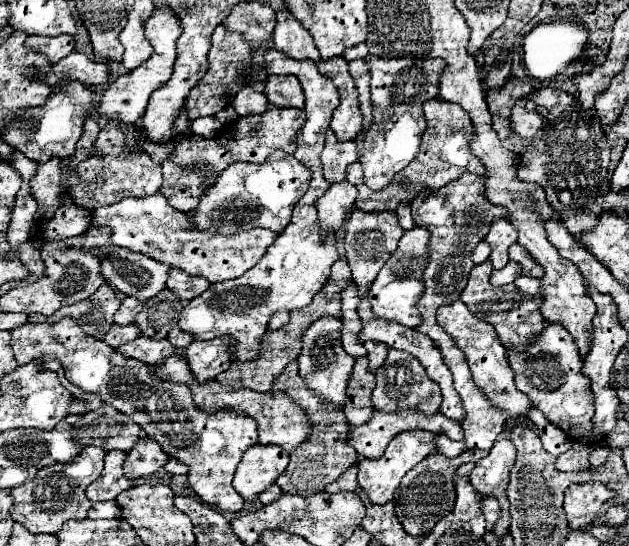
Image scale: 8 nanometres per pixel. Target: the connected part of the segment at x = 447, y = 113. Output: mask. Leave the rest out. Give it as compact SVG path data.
M428 99L424 103L424 115L426 115L426 133L422 137L418 157L404 171L400 171L400 175L396 175L396 179L384 191L372 191L366 187L366 183L362 179L362 165L358 161L348 167L346 179L352 181L358 189L358 197L354 203L356 207L360 207L364 211L396 211L398 203L412 201L412 195L416 195L416 191L422 191L426 187L436 191L436 189L448 185L450 181L458 179L466 171L486 175L484 165L470 149L470 143L476 137L476 129L464 109L460 109L456 103L448 103L442 99Z

